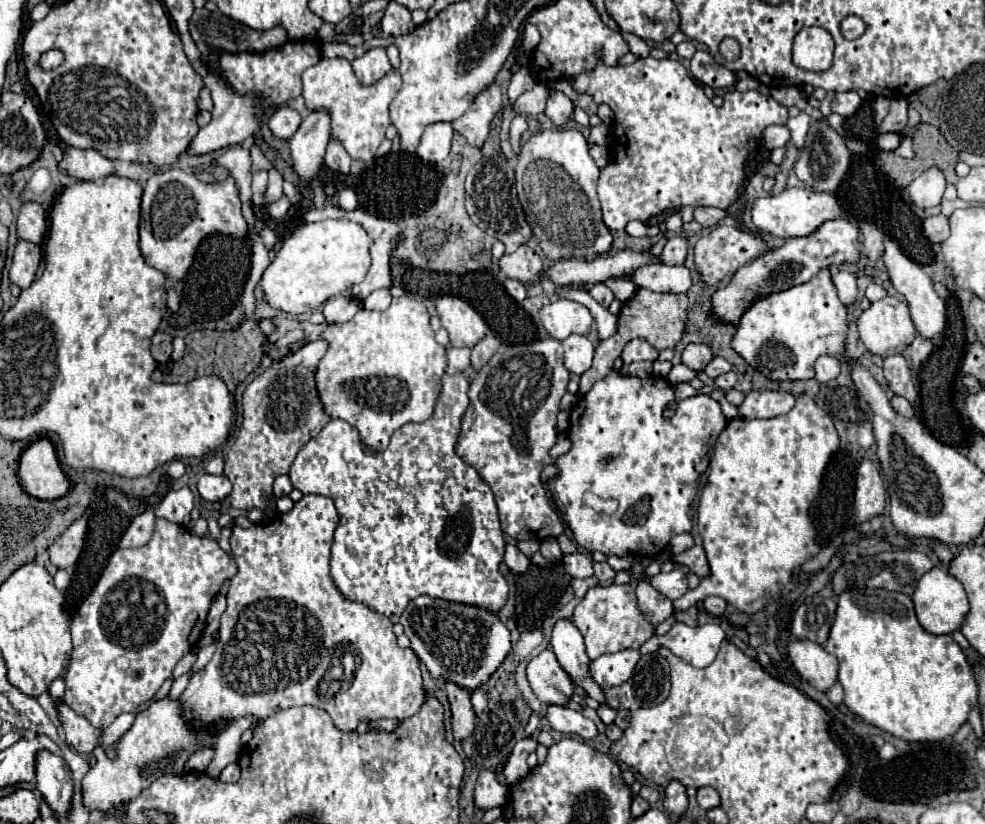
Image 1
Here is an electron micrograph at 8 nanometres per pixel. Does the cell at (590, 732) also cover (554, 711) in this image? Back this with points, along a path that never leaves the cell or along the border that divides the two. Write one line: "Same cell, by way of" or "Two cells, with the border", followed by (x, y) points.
Same cell, by way of (589, 724), (569, 728)

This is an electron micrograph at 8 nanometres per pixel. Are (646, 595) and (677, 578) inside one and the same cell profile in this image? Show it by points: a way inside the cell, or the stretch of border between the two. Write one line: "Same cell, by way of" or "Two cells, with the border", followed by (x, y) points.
Two cells, with the border (647, 578), (655, 590), (658, 590), (672, 601)

